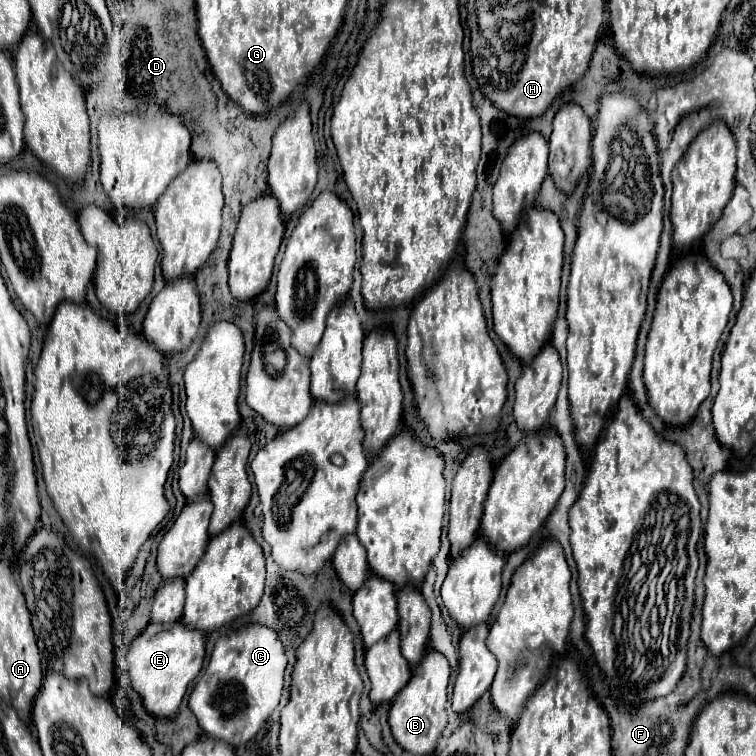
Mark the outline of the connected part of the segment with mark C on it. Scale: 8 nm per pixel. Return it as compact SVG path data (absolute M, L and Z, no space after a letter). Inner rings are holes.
M247 624L247 626L241 626L233 632L229 632L227 636L221 636L215 642L215 648L209 658L209 666L207 666L205 674L199 678L197 686L193 688L195 694L191 692L191 696L189 696L189 708L197 716L199 726L209 736L223 740L229 746L247 744L249 738L253 738L253 734L257 734L263 728L269 714L277 708L277 704L281 700L285 666L287 666L287 658L285 658L283 642L281 642L279 634L265 624Z

